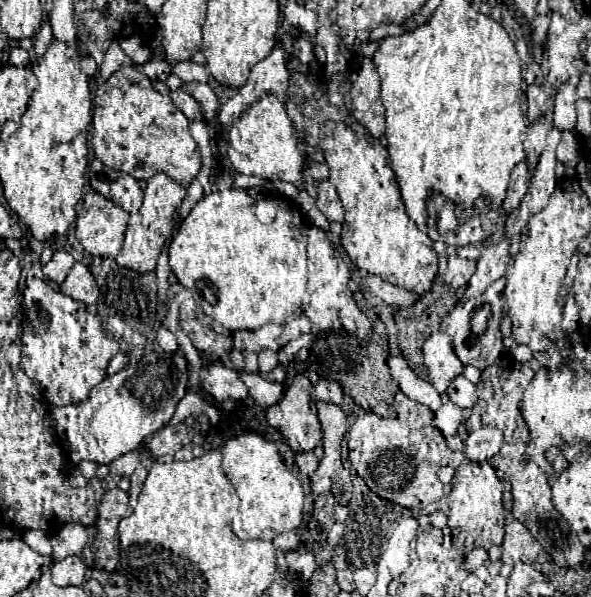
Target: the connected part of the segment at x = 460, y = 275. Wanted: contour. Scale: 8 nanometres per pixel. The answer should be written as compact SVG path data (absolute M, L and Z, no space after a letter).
M455 254L447 256L447 272L443 274L443 280L451 286L465 286L467 280L471 278L475 270L475 264L473 260L467 260L467 258L459 258Z

